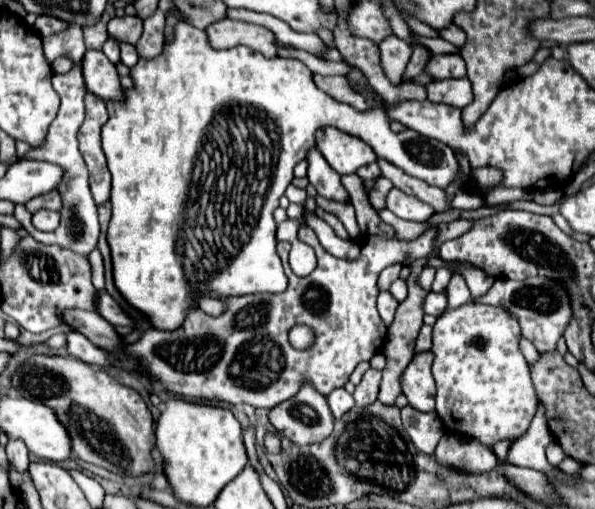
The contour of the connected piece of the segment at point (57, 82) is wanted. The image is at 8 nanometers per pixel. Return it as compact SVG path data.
M76 64L68 74L54 74L52 76L52 86L58 94L62 94L62 104L60 112L54 118L54 122L48 128L46 140L40 146L30 148L24 154L24 160L44 160L58 164L64 168L62 184L58 184L58 192L62 196L62 208L60 208L60 226L54 232L40 232L40 230L28 230L30 236L34 236L42 244L58 244L60 248L68 248L80 256L88 256L96 244L98 244L98 234L100 234L100 224L98 224L98 212L96 212L96 202L92 200L90 186L88 186L88 170L82 160L82 154L78 150L78 130L84 122L86 108L84 108L84 96L86 96L86 84L82 76L82 66Z

